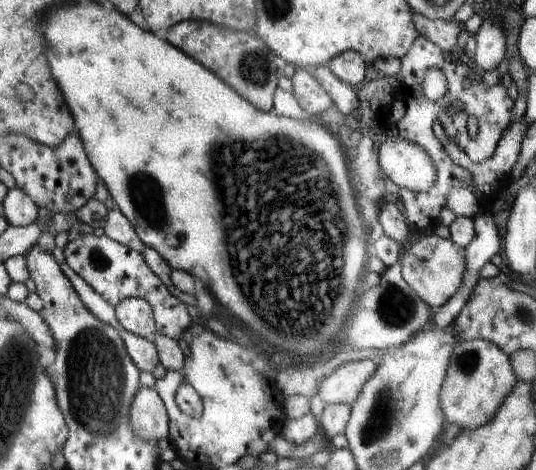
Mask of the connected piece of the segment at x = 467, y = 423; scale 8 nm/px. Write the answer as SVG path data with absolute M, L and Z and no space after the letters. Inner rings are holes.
M462 340L454 345L450 362L439 390L440 408L445 425L453 423L463 430L488 424L512 392L518 379L512 372L506 353L485 340Z

